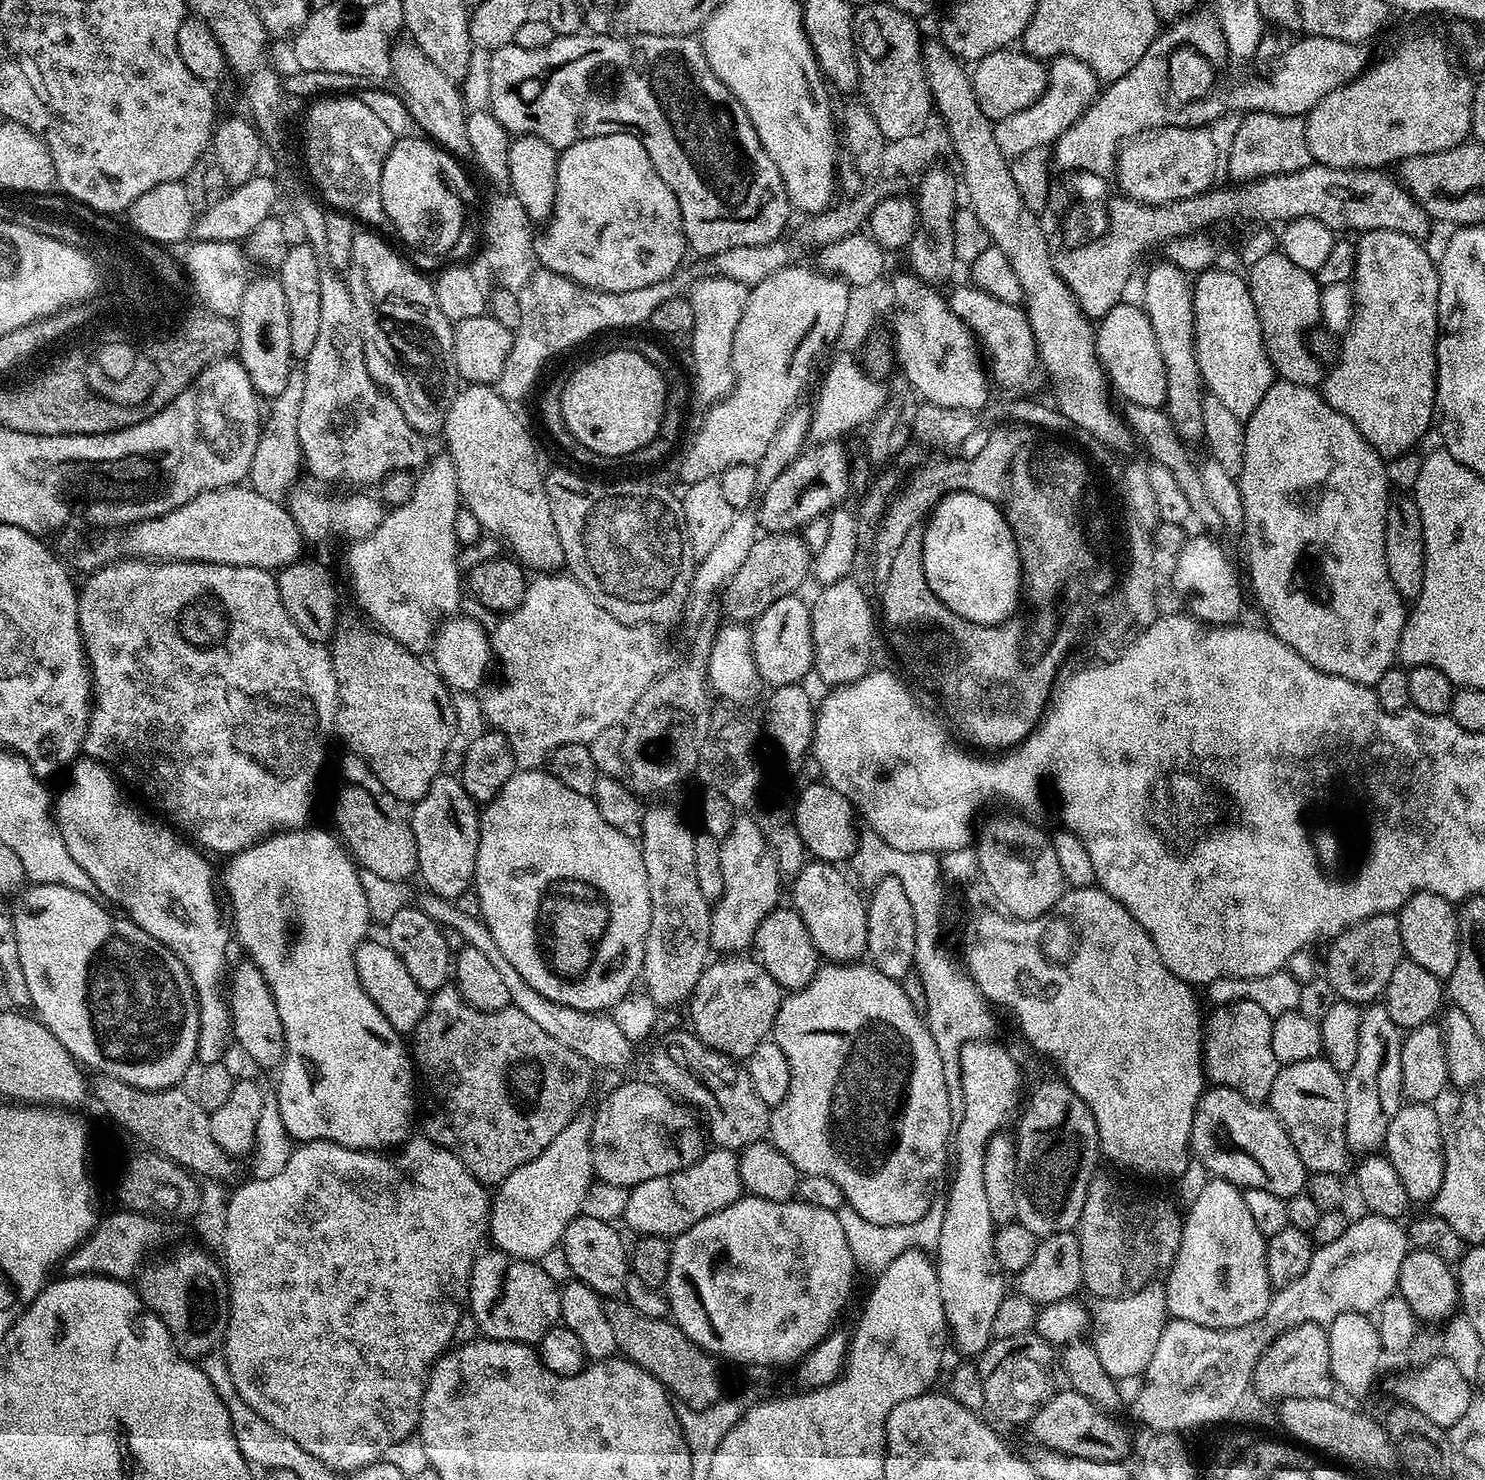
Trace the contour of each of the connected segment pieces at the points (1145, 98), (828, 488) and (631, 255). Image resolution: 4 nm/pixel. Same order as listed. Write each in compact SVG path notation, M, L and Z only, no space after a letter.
M1166 29L1157 33L1154 42L1142 54L1141 61L1133 70L1128 71L1122 79L1111 81L1078 122L1059 136L1052 152L1059 167L1061 164L1072 172L1088 172L1103 177L1111 175L1115 171L1122 139L1132 140L1163 127L1170 102L1169 58L1173 51L1187 46L1186 38L1168 42Z
M835 442L809 447L812 449L802 451L768 488L763 489L758 500L758 515L759 527L765 533L796 532L814 518L828 514L845 503L844 495L850 489L850 455L842 445Z
M629 132L626 134L606 134L605 136L586 138L585 140L576 139L573 144L569 144L567 148L559 153L556 162L556 201L554 202L554 210L543 228L544 233L540 237L537 235L534 240L536 256L540 259L539 267L556 272L558 275L565 276L565 278L573 280L574 283L595 290L598 293L622 292L637 290L637 288L644 286L653 286L654 283L670 279L677 269L685 263L683 262L684 252L686 253L684 219L680 213L678 198L658 174L658 170L654 168L646 146L638 136L632 136Z

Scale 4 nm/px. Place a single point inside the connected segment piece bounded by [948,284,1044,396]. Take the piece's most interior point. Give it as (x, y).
(1003, 331)

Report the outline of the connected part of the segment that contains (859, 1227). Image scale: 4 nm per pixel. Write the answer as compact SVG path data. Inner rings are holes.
M844 1202L835 1210L838 1223L842 1225L842 1234L846 1234L846 1246L850 1246L850 1254L854 1258L857 1269L861 1273L869 1272L872 1278L880 1275L902 1254L911 1248L934 1250L938 1246L938 1234L942 1234L942 1218L944 1217L943 1203L934 1202L926 1210L926 1214L913 1224L899 1224L898 1226L878 1226L874 1222L866 1222L858 1210L854 1210Z

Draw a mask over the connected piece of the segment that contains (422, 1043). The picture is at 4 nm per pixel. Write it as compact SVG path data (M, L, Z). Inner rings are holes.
M456 986L429 995L428 1010L410 1038L415 1041L414 1060L422 1060L434 1070L444 1068L444 1076L452 1068L456 1124L470 1126L470 1138L462 1142L472 1142L470 1148L464 1148L462 1158L470 1164L470 1174L485 1186L498 1186L523 1163L537 1161L587 1105L584 1103L592 1092L593 1069L570 1046L550 1038L522 1010L511 1006L496 1011L476 1008ZM506 1088L514 1088L514 1104L508 1102Z

